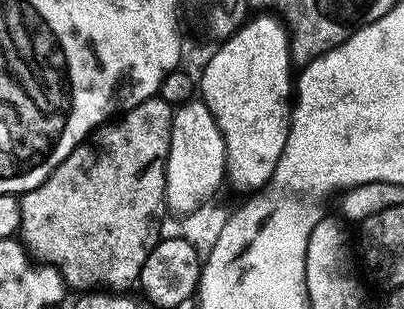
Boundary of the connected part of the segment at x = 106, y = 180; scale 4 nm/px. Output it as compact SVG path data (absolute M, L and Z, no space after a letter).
M161 98L140 102L140 106L128 109L128 111L121 113L113 122L107 123L105 126L91 132L88 142L78 144L76 150L72 150L72 154L68 154L68 158L64 162L60 162L60 166L56 166L56 170L52 170L52 174L44 183L32 190L21 193L21 243L35 261L49 264L51 268L57 268L58 273L62 275L62 279L66 281L71 289L82 288L78 290L90 290L95 286L109 286L114 290L122 290L125 289L122 288L125 284L131 283L133 285L137 281L148 254L158 244L160 236L158 227L162 224L162 215L167 215L168 212L165 196L165 176L174 113L175 109L172 105L167 100Z

